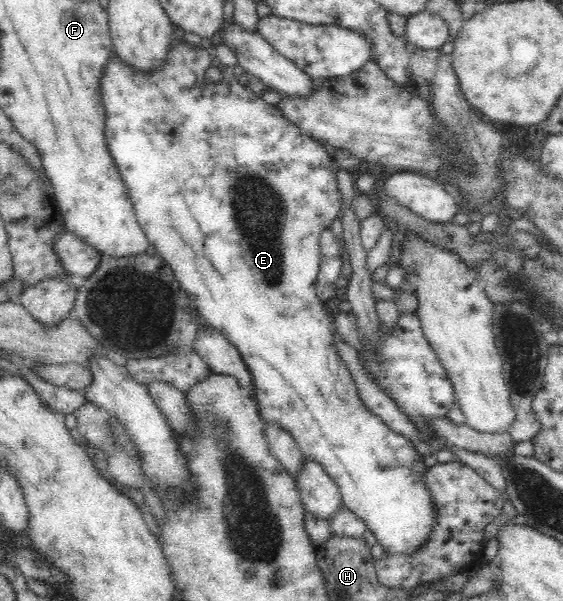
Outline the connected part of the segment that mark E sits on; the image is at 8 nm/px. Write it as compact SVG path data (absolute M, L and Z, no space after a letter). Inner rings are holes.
M175 39L171 42L167 61L159 68L159 71L154 71L149 75L130 69L118 57L113 56L107 64L107 71L104 71L101 78L101 97L106 113L104 137L133 202L135 217L149 240L149 244L154 245L156 254L163 257L168 263L180 288L184 289L184 292L187 292L192 299L198 314L238 349L253 379L252 398L257 403L258 414L263 423L278 424L293 437L305 459L312 459L316 464L324 467L324 471L339 486L343 507L364 521L366 528L374 535L384 553L415 555L435 529L438 517L438 509L432 499L431 490L428 490L427 483L424 482L425 472L429 466L423 462L421 454L416 451L413 440L390 430L380 417L376 417L362 403L350 370L340 358L339 350L335 345L333 313L330 313L325 304L317 297L315 286L321 257L320 234L324 229L330 228L332 222L339 218L343 205L336 182L336 172L338 172L336 162L330 158L324 145L300 133L296 125L286 121L286 117L276 110L276 105L269 105L261 96L244 88L242 83L236 79L233 67L221 63L218 57L210 51L200 49L200 47L194 49L187 43L178 43L178 40ZM210 66L216 66L221 70L222 80L208 83L204 79L204 72Z

